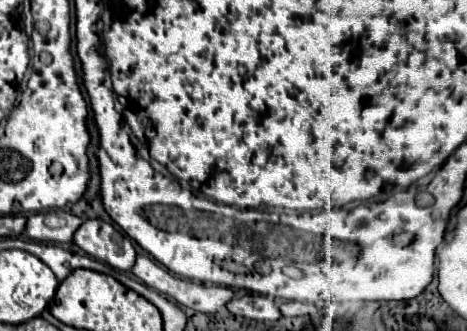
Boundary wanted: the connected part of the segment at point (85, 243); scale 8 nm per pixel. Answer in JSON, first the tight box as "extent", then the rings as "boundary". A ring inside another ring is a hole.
{"extent":[74,219,136,271],"boundary":[[[100,219],[84,221],[80,231],[74,235],[74,243],[94,259],[108,263],[118,271],[132,271],[136,263],[132,241],[114,225]]]}

